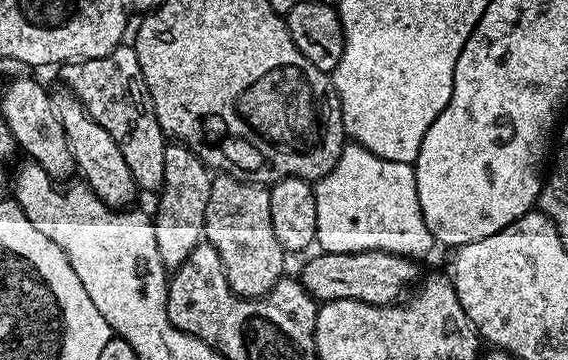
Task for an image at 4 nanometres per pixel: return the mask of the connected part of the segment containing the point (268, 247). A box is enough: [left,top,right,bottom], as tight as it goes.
[204,174,288,300]

